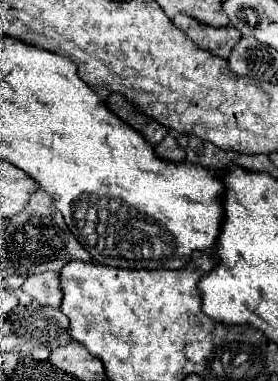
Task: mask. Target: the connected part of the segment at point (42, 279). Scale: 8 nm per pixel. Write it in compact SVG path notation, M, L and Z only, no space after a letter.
M43 272L28 276L21 286L23 292L31 294L34 300L43 306L59 308L61 306L61 288L59 288L59 272Z

